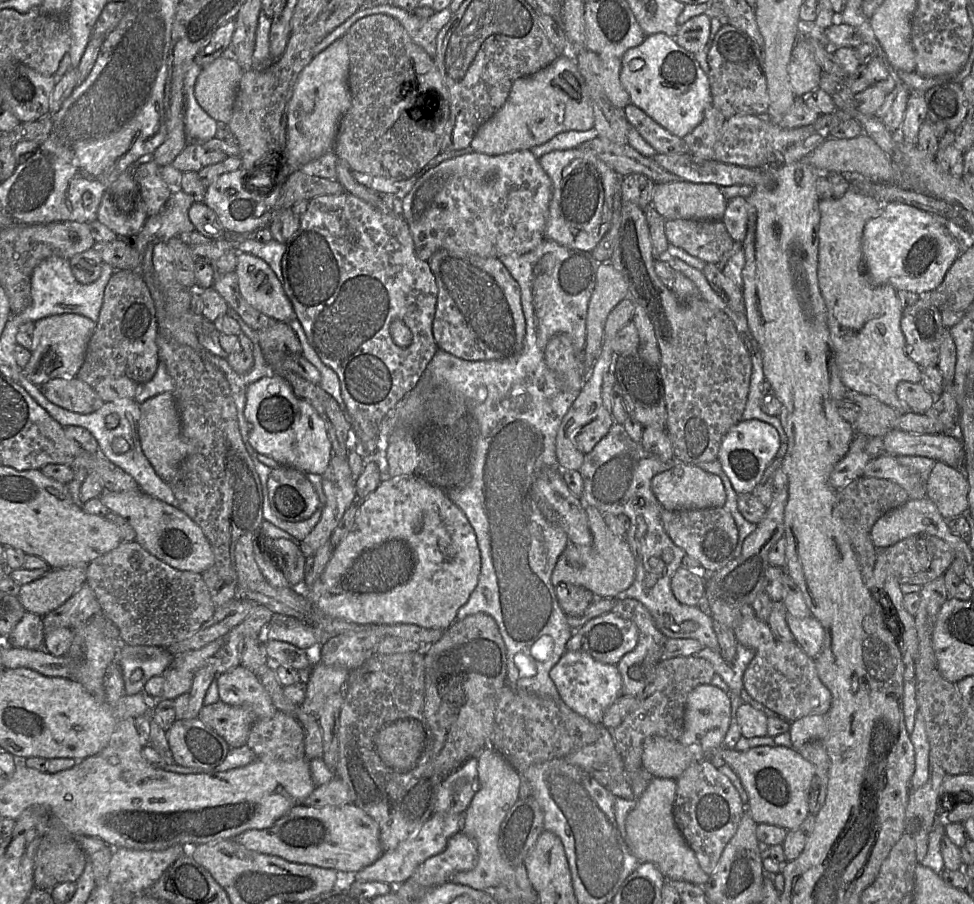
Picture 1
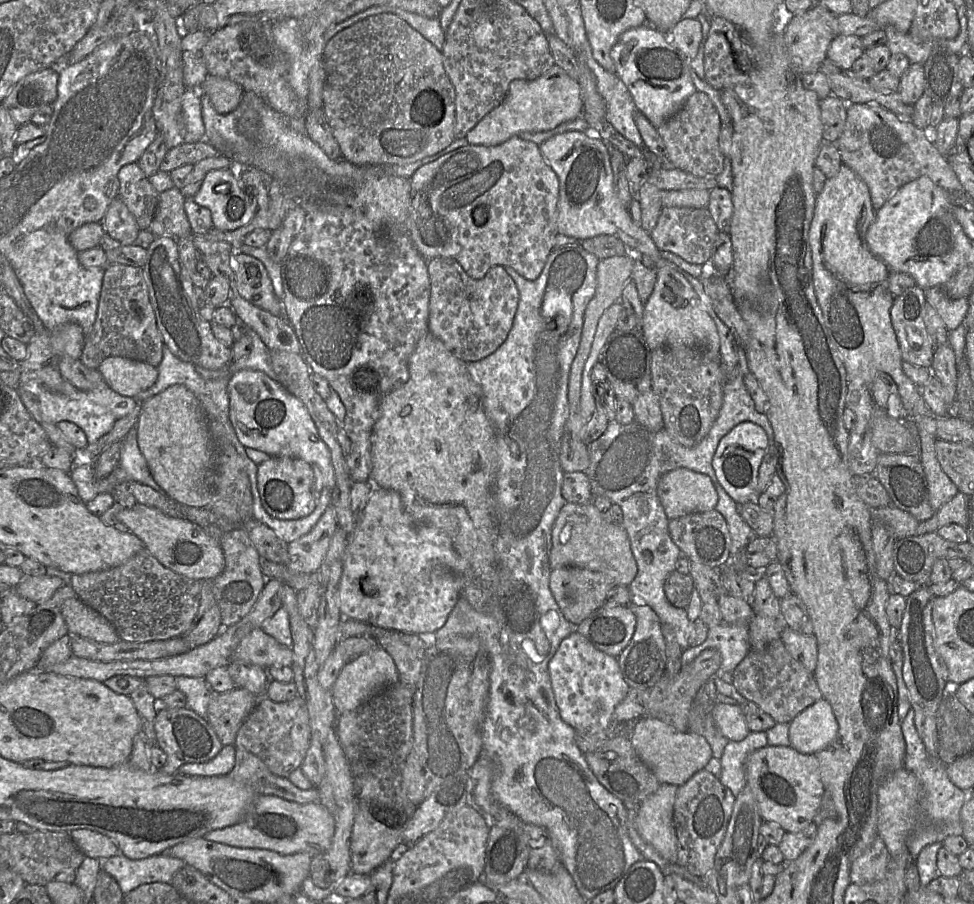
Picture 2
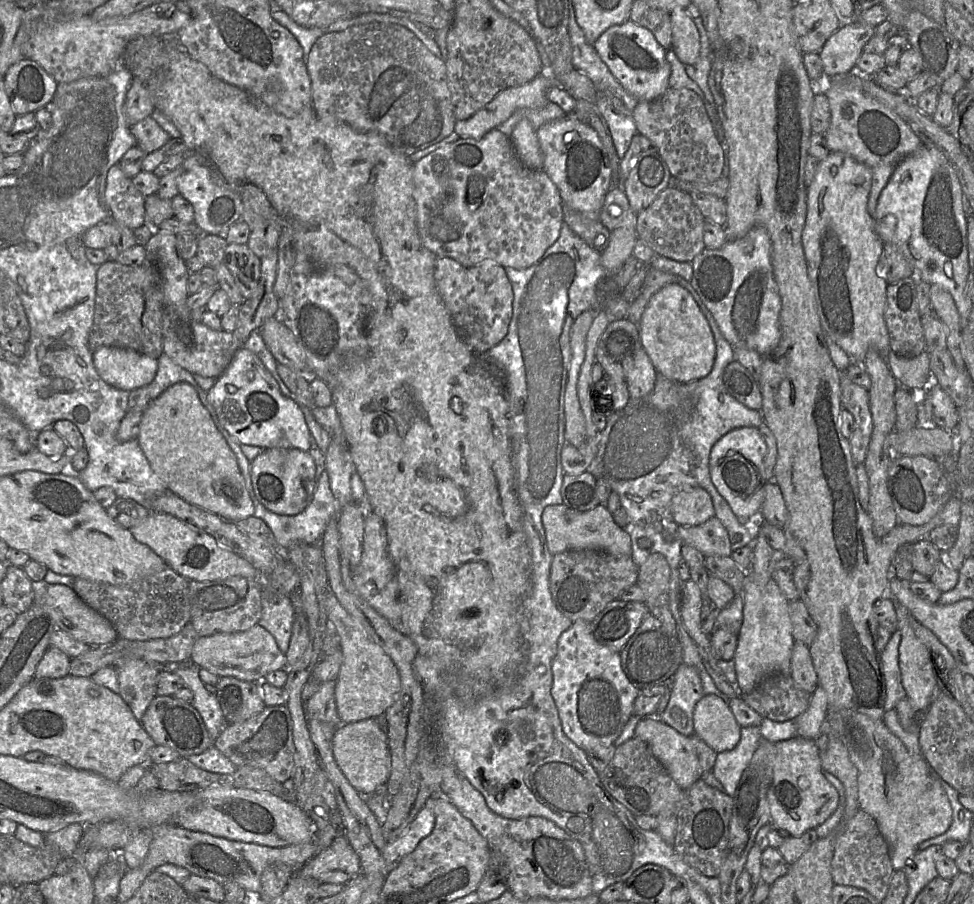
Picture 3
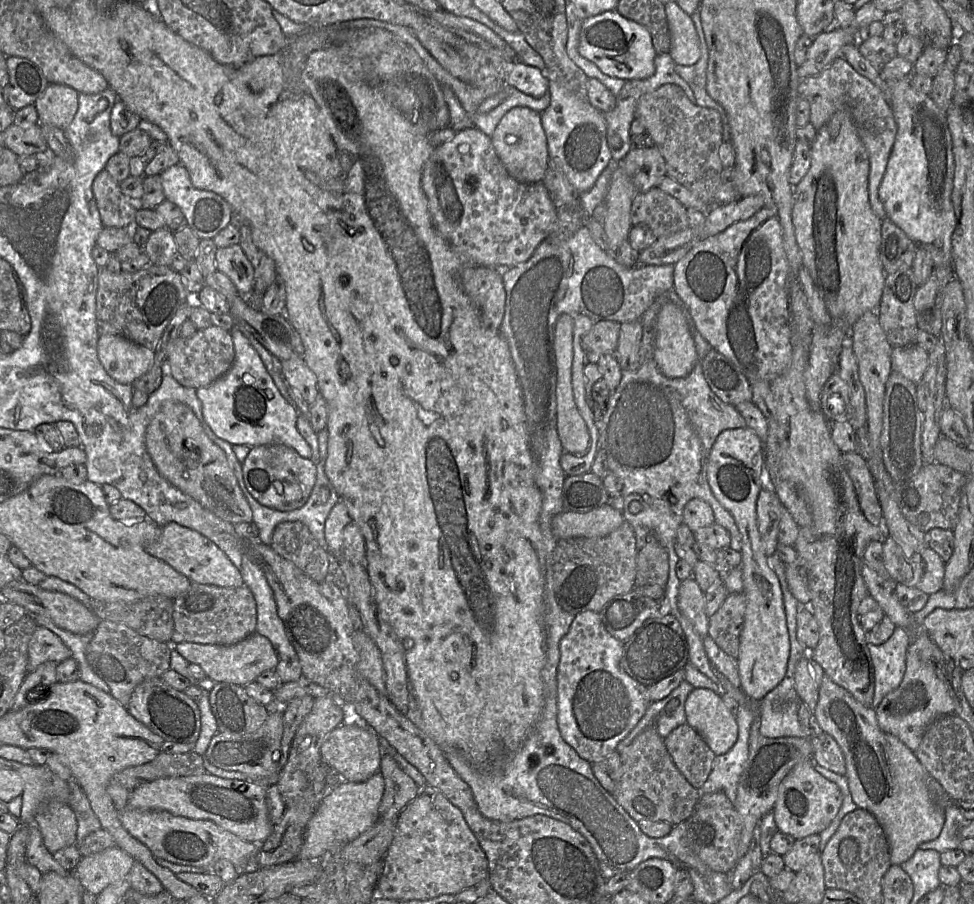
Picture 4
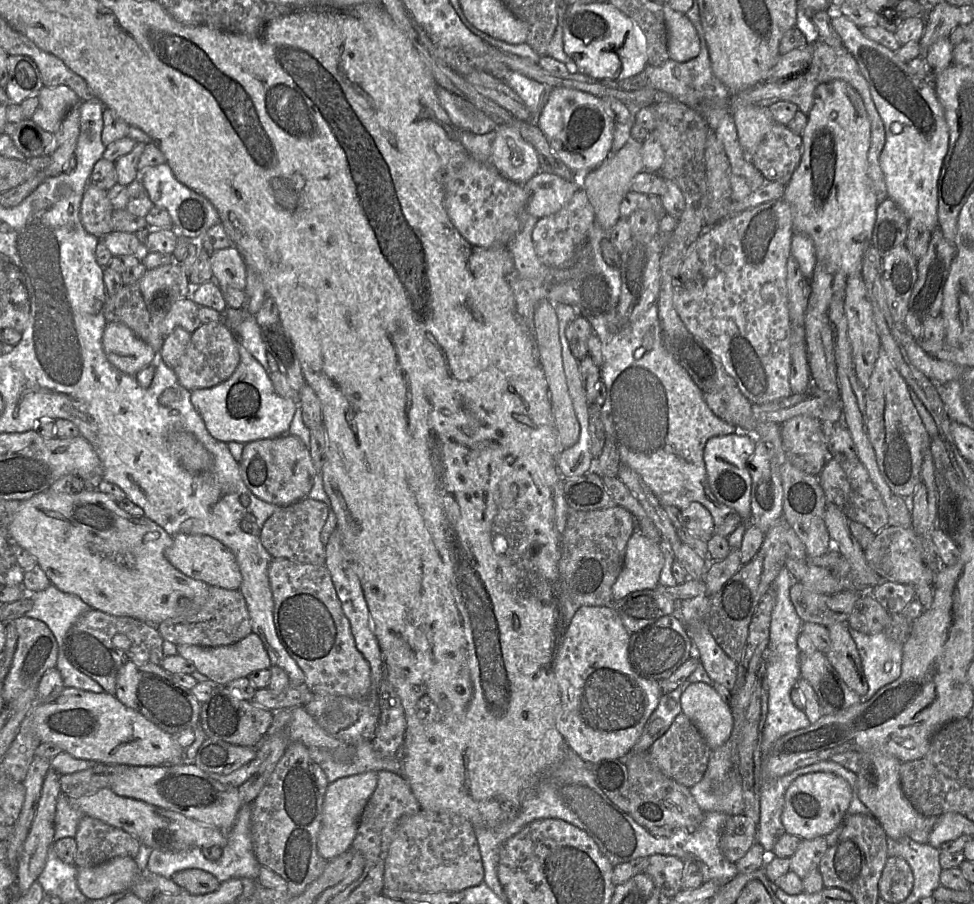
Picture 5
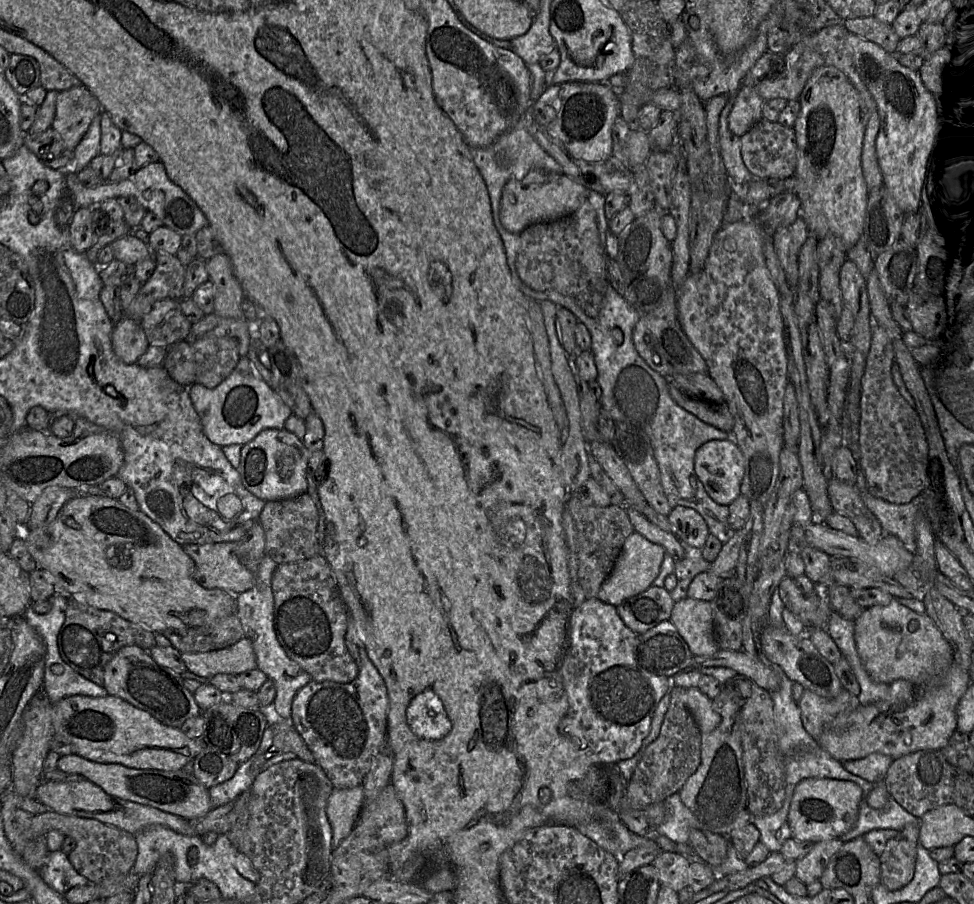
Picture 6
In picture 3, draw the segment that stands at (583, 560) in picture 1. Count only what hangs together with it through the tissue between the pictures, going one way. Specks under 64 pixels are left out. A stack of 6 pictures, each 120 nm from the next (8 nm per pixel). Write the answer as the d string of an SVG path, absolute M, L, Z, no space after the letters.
M562 503L547 506L542 513L542 524L551 555L567 550L600 550L612 555L631 555L632 546L629 534L618 526L613 515L600 504L586 511L575 511Z

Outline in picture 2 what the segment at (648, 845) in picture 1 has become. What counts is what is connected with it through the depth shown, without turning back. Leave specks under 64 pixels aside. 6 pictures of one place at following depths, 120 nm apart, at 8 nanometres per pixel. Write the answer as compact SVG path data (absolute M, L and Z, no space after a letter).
M662 783L656 792L641 803L636 815L639 835L671 863L676 862L678 853L673 822L678 789L677 785Z

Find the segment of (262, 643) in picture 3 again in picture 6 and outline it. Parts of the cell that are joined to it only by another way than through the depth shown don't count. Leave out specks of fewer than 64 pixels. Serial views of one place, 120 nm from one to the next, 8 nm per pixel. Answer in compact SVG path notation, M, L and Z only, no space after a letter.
M247 637L224 649L181 653L181 658L188 671L207 679L217 674L239 675L257 668L253 645Z

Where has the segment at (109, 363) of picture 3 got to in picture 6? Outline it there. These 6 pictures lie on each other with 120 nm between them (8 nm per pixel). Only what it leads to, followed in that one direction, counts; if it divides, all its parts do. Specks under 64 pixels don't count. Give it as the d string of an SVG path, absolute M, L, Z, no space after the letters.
M123 317L114 324L112 346L115 354L126 364L134 364L146 352L150 343L140 323Z

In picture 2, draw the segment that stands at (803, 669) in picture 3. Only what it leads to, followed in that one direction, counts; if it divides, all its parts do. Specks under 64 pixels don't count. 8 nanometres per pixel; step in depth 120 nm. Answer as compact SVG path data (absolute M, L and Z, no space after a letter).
M783 627L781 640L791 656L808 671L814 673L818 661L818 645L814 634L805 635L791 628Z

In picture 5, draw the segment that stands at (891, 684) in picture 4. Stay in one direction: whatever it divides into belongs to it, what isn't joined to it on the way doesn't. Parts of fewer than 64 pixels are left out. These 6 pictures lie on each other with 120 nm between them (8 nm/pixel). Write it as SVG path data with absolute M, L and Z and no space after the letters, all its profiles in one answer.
M848 628L859 653L868 691L862 700L870 700L884 686L899 678L902 670L903 643L886 632L864 634Z

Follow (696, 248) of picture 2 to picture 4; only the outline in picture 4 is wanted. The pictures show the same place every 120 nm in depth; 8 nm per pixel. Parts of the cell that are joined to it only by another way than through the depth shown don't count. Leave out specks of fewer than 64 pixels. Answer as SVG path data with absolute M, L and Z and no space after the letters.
M658 188L635 195L630 217L632 225L648 227L657 238L689 227L687 207Z

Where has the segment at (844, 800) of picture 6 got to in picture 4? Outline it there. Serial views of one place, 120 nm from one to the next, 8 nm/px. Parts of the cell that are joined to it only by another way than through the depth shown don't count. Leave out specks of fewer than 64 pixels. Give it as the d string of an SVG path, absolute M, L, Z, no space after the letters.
M813 759L798 763L782 780L774 805L778 829L800 839L811 834L820 834L838 814L843 802L839 787L825 778L814 767Z

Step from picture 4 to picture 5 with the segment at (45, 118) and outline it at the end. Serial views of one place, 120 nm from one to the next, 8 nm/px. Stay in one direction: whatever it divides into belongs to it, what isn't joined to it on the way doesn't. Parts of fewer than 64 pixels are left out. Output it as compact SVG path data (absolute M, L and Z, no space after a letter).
M67 86L43 87L38 94L39 104L31 120L43 130L55 134L68 111L82 102Z

